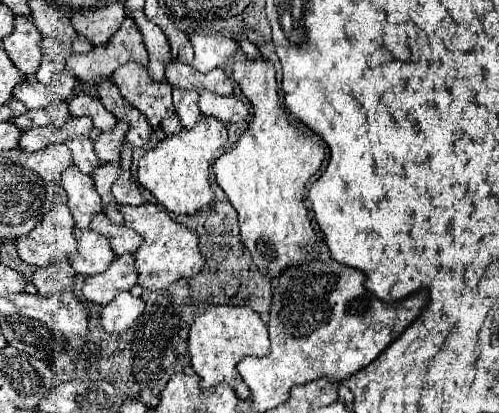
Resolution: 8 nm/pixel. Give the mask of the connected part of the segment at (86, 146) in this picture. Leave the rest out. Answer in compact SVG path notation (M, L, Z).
M77 137L77 139L73 139L67 145L73 151L73 161L75 161L75 165L79 167L81 173L91 175L93 169L101 163L99 157L97 157L97 153L95 153L95 149L93 149L93 139L89 139L89 137Z

